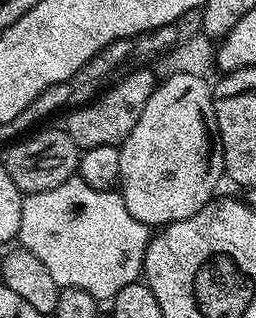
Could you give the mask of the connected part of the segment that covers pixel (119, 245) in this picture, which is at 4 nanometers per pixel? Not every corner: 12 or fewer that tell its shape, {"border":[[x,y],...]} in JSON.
{"border":[[78,176],[29,194],[19,245],[61,288],[115,298],[150,227]]}

